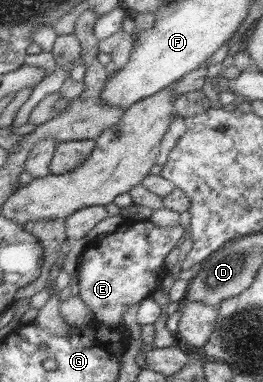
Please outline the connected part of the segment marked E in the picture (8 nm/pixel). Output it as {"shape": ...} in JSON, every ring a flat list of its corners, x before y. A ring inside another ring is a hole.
{"shape":[[125,220,113,232,107,233,107,236,96,247,89,247,87,250,84,250,77,272,78,296,94,314,94,321,103,325,117,325,121,321,121,315,125,313,128,307,151,295,155,287,160,285,161,277,166,272,162,264,165,255,178,245,177,239,186,236,186,234,187,229,183,228,180,224,165,231,149,222,149,220,139,222]]}

